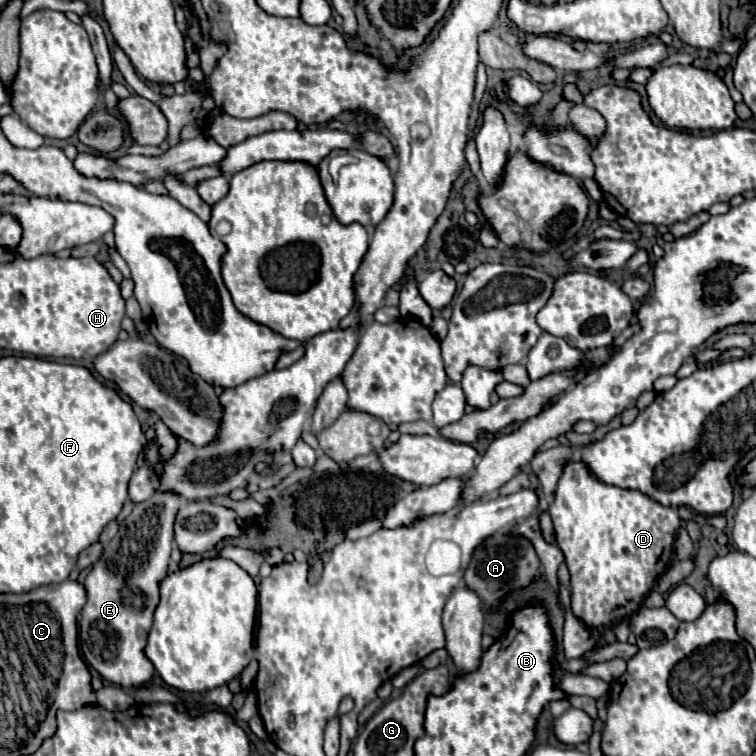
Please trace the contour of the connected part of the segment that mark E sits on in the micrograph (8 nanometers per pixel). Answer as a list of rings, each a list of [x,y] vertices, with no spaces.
[[[155,492],[145,502],[139,502],[133,512],[119,524],[117,536],[103,546],[101,558],[91,566],[85,578],[87,604],[81,610],[79,644],[85,660],[111,684],[123,688],[137,688],[153,678],[155,666],[145,656],[147,634],[153,624],[153,612],[159,604],[159,584],[167,576],[167,564],[173,548],[173,522],[179,510],[181,498],[173,492]]]

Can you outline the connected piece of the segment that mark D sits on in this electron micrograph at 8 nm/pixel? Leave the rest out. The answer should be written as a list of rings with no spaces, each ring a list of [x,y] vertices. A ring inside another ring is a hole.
[[[569,460],[563,466],[563,474],[557,482],[555,500],[549,506],[549,514],[555,526],[557,546],[565,554],[565,562],[571,574],[573,614],[591,630],[611,626],[615,620],[627,618],[637,612],[657,576],[671,564],[673,542],[679,530],[677,510],[653,502],[653,498],[641,494],[639,490],[625,490],[597,480],[591,474],[589,466],[581,460]]]

